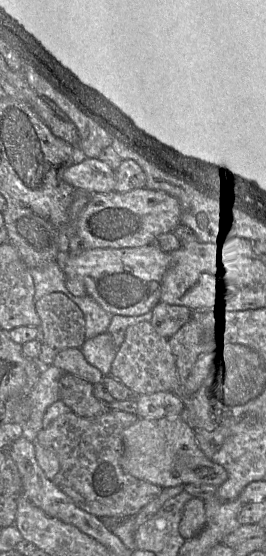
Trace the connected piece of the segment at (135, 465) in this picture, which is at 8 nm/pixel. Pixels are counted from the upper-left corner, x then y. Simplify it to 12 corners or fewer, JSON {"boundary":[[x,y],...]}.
{"boundary":[[181,418],[122,433],[123,470],[162,488],[220,486],[226,468]]}

